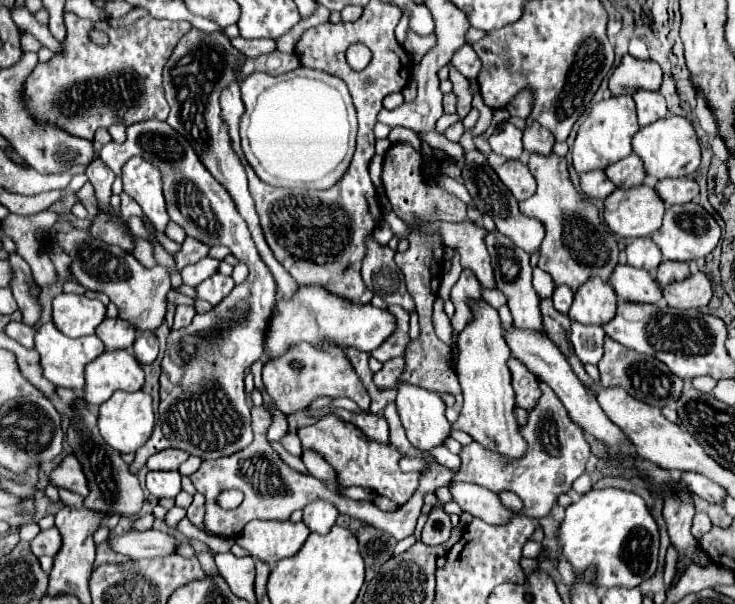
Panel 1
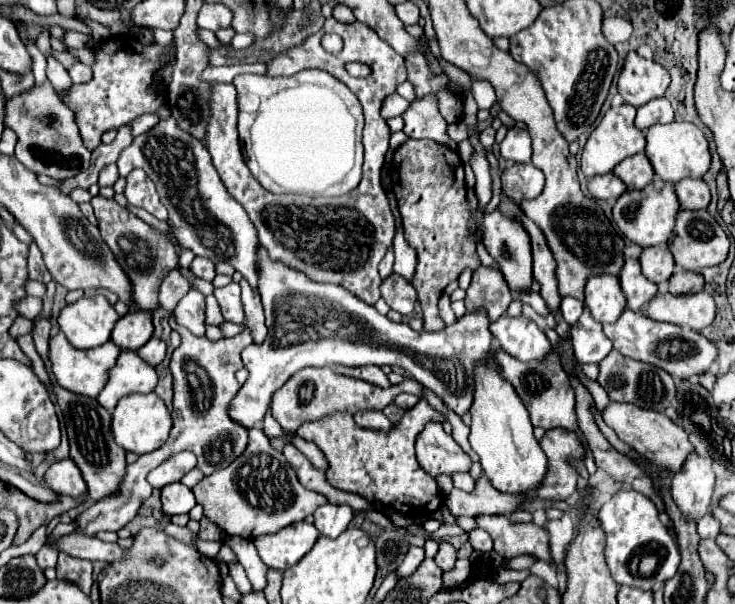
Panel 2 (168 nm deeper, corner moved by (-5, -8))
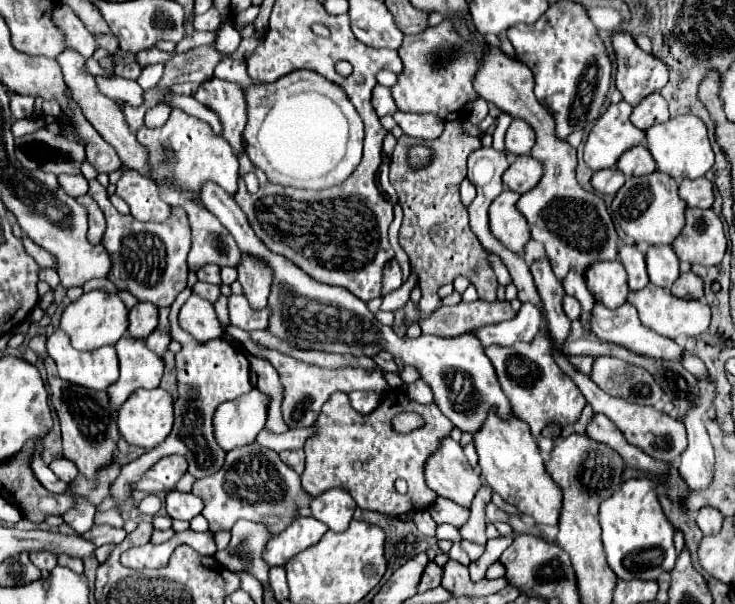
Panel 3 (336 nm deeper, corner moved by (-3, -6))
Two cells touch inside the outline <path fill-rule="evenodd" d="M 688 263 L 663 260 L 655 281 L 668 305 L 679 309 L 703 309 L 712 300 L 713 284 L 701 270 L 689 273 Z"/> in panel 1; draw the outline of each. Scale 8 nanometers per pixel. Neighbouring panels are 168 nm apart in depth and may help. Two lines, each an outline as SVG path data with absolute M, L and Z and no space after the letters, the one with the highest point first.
M663 260L657 267L655 281L663 288L674 282L685 280L689 275L688 263Z
M701 270L689 273L685 280L662 288L668 305L679 309L703 309L712 300L713 284Z

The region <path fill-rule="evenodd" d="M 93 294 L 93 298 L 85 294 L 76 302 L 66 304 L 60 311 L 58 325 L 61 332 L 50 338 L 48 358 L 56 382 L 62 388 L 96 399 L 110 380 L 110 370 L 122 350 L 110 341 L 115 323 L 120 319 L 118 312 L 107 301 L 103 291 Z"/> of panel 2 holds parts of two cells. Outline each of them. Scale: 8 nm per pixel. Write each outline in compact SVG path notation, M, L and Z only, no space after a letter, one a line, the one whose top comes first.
M95 291L93 294L95 294L93 298L89 298L89 294L85 294L76 302L66 304L59 314L58 325L61 332L67 337L73 348L78 350L98 348L110 341L115 323L120 319L114 305L107 301L103 291Z
M62 333L55 334L50 338L50 349L48 358L52 364L52 372L56 378L56 382L71 392L79 393L80 396L91 398L99 397L103 387L110 380L110 370L113 369L117 362L121 348L116 346L112 341L98 346L98 348L90 348L90 350L78 350L73 348L67 337Z

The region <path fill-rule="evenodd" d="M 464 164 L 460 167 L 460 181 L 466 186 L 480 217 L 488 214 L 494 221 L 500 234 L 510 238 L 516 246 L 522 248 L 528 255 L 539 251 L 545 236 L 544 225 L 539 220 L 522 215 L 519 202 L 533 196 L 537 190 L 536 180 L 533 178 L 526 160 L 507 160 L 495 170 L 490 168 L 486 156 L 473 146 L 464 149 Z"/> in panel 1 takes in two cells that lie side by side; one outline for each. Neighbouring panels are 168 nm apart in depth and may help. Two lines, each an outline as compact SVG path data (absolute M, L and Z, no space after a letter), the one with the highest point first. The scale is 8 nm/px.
M470 146L469 149L469 147L466 147L464 153L464 164L460 167L460 181L466 186L472 198L472 205L478 209L480 217L488 214L494 221L498 232L510 238L516 246L522 248L528 255L539 251L540 244L545 236L544 225L539 220L522 215L519 210L519 203L511 195L510 190L504 187L504 183L499 180L495 170L490 168L486 156L478 148Z
M507 160L495 169L504 187L510 190L517 202L523 202L533 196L537 190L536 180L533 178L526 160Z

